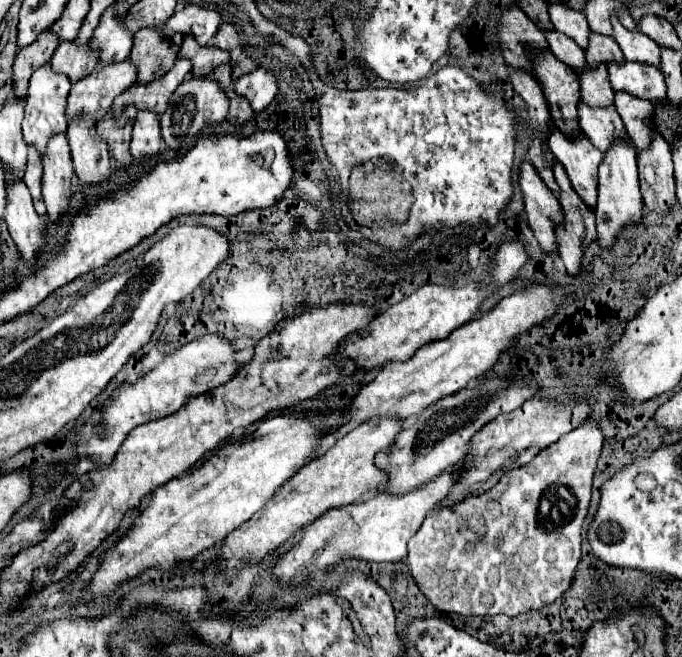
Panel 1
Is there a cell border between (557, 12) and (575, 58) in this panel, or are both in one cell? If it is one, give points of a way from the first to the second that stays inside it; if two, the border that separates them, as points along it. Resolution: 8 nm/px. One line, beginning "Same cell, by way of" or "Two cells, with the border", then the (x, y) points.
Two cells, with the border (555, 30), (564, 33), (567, 37), (573, 39), (582, 50), (586, 50)

